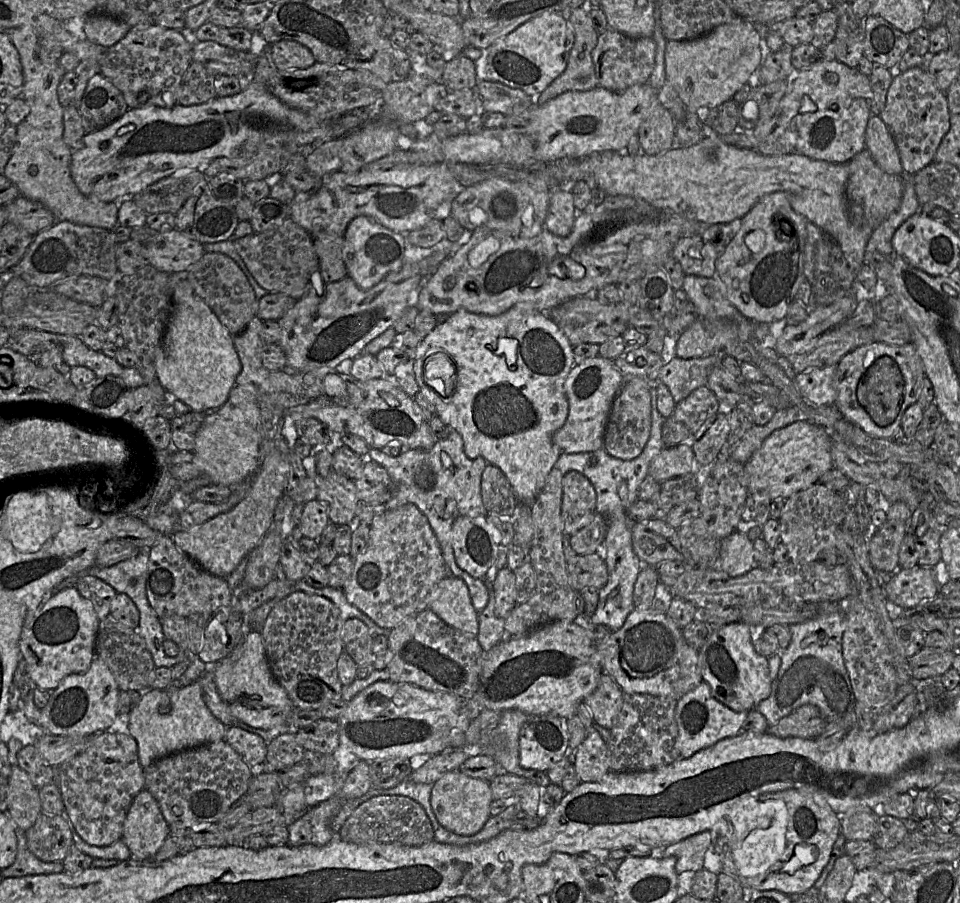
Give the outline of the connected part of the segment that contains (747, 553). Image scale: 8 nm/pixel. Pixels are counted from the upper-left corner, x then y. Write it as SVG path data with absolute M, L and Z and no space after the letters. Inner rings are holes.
M738 530L721 541L719 568L731 577L745 575L756 566L754 542Z

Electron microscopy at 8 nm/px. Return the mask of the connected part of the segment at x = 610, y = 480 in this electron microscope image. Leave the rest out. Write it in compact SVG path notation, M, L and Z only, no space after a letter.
M656 384L651 387L651 430L650 437L642 453L632 460L621 460L610 456L604 447L593 452L561 453L554 467L562 474L571 470L586 476L596 491L596 512L607 520L607 534L604 541L606 547L605 563L609 579L599 590L599 602L595 613L589 617L590 622L607 626L612 631L619 630L629 614L635 610L633 602L634 586L642 569L642 562L635 554L632 546L631 525L628 516L629 508L638 500L640 484L648 477L648 469L652 459L664 448L662 425L665 418L657 409Z

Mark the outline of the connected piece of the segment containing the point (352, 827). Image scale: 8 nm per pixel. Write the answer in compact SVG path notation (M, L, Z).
M379 795L359 805L346 819L337 837L358 844L420 846L434 840L434 829L424 808L417 801L401 795Z

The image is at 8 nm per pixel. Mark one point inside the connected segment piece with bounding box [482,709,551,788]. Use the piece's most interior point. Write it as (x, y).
(507, 732)

